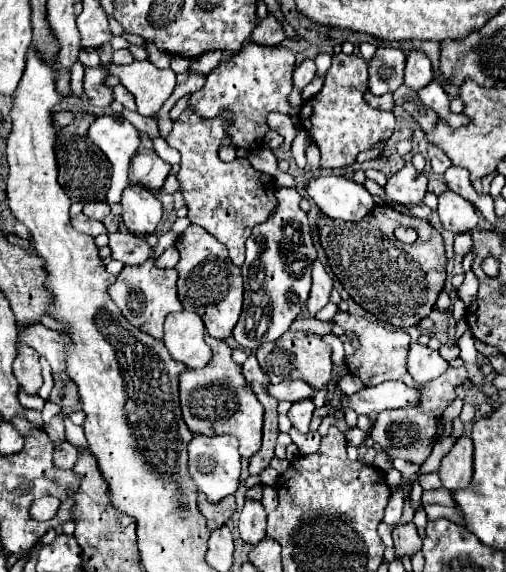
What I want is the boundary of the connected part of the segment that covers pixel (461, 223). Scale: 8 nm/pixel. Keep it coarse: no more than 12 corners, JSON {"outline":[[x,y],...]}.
{"outline":[[445,190],[437,214],[453,234],[473,230],[477,210],[459,194]]}

